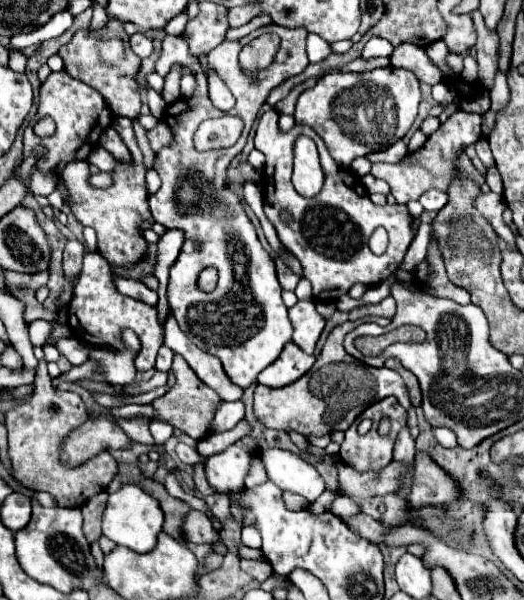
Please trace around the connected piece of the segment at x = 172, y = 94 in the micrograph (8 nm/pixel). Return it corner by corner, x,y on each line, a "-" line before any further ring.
173,65
171,71
167,73
167,77
165,77
165,91
163,91
165,103
175,103
177,99
181,99
181,93
179,93
181,71
183,71
181,65

